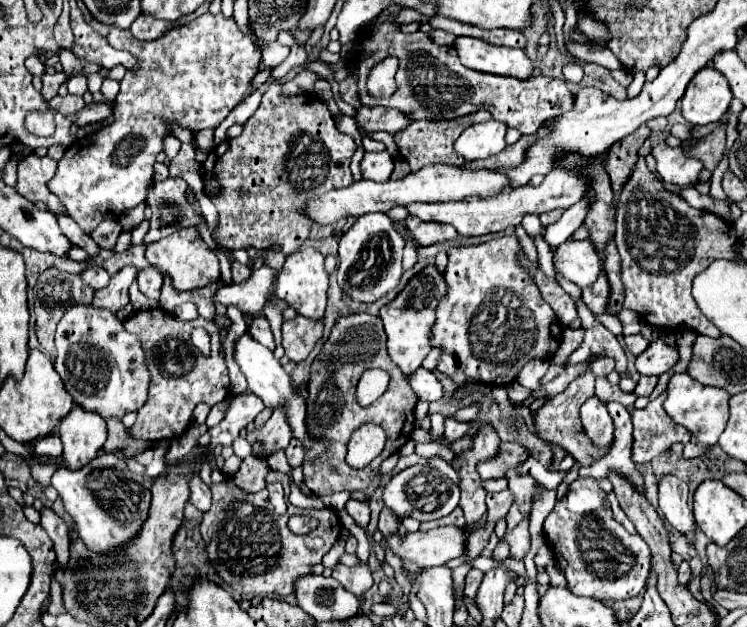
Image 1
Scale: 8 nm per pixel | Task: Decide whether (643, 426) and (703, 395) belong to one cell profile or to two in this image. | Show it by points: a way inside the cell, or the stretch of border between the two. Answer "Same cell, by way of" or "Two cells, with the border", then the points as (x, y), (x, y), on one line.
Two cells, with the border (667, 389), (669, 394), (668, 399), (664, 402), (664, 410), (676, 424), (681, 424), (692, 432), (692, 441)

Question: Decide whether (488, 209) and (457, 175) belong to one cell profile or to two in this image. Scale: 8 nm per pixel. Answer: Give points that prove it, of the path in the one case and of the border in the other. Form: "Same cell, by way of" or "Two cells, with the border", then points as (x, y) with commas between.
Two cells, with the border (406, 206), (416, 202), (459, 202), (471, 199), (471, 197), (495, 199), (496, 196), (511, 191), (514, 186)

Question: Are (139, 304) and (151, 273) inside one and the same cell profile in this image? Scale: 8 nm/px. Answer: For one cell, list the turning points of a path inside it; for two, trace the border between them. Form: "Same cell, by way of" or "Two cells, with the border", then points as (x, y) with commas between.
Two cells, with the border (136, 281), (138, 282), (140, 292), (142, 292), (144, 296), (147, 296), (149, 299), (158, 302)

